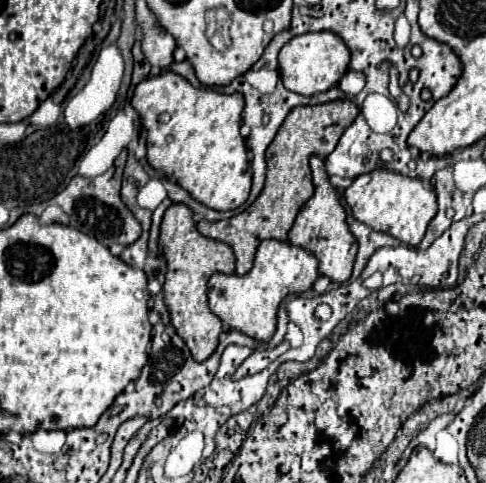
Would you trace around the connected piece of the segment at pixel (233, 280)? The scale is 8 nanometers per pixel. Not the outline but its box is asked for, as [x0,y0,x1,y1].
[208,239,318,341]

